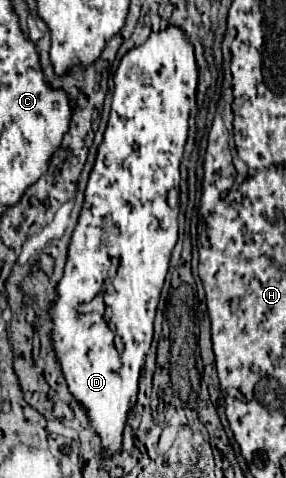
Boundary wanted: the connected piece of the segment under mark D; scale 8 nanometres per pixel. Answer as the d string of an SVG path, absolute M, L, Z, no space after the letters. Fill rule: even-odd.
M173 24L165 30L151 32L145 44L123 56L113 80L115 90L111 118L87 182L79 222L71 236L65 274L57 284L59 298L49 314L55 324L55 350L69 390L77 396L77 400L81 400L81 404L85 404L93 430L101 436L107 456L121 448L121 432L137 394L137 380L153 338L153 318L159 294L165 282L171 252L177 244L179 204L171 206L169 190L179 186L181 180L179 166L187 142L193 96L197 94L199 84L199 66L189 36ZM99 292L103 292L105 312L79 314L79 304L91 302Z

